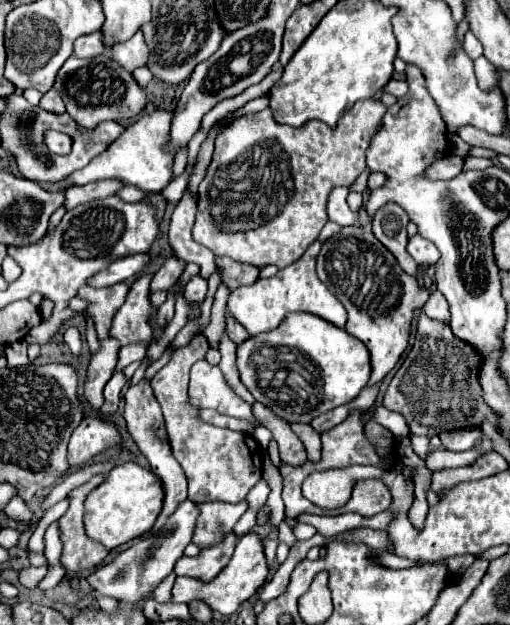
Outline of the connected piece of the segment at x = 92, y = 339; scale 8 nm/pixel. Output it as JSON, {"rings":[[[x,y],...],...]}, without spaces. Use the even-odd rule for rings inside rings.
{"rings":[[[85,313],[83,317],[87,319],[86,341],[89,345],[91,355],[93,355],[93,353],[96,353],[99,350],[100,347],[99,339],[94,327],[94,323],[93,321],[91,321],[91,317],[89,317],[89,313]]]}

